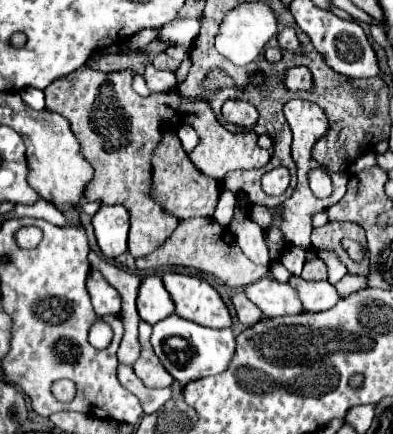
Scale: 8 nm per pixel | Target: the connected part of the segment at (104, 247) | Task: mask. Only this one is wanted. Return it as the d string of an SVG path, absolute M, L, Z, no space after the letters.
M121 205L101 207L93 215L93 229L103 257L115 259L127 251L129 213Z

